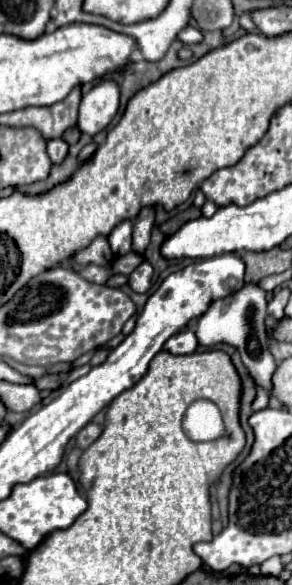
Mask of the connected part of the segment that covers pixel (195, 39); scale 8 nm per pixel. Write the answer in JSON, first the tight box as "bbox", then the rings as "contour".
{"bbox":[178,26,202,44],"contour":[[[188,26],[188,28],[184,28],[182,32],[180,32],[180,36],[178,36],[178,40],[182,40],[182,42],[186,42],[186,44],[200,44],[202,42],[202,32],[198,30],[198,28],[192,28],[192,26]]]}

